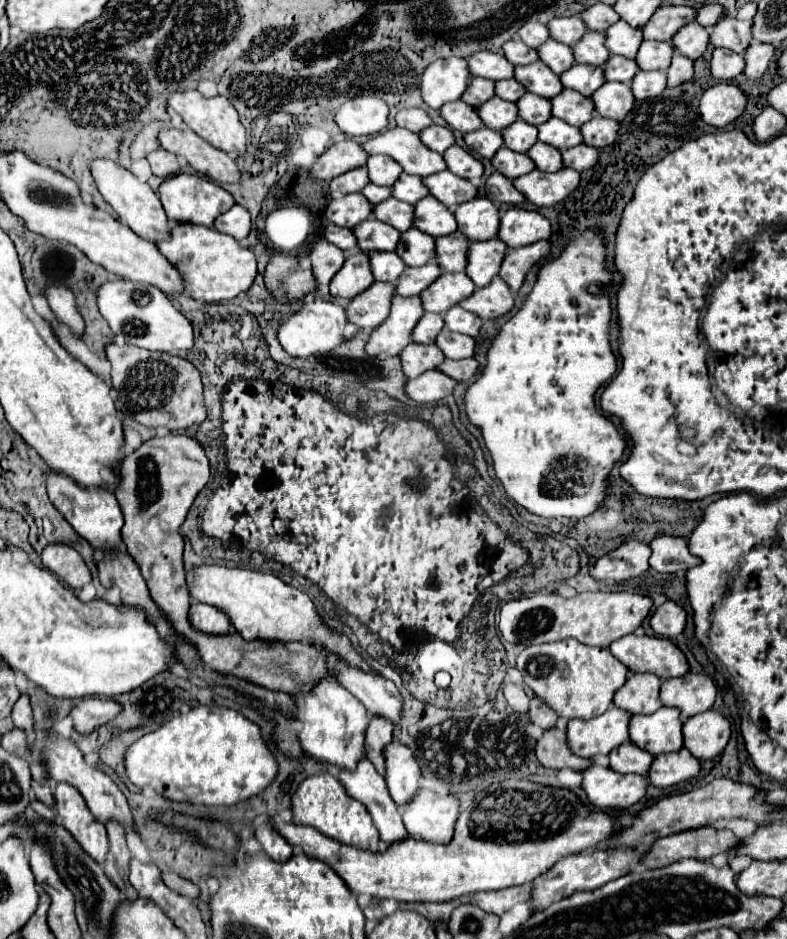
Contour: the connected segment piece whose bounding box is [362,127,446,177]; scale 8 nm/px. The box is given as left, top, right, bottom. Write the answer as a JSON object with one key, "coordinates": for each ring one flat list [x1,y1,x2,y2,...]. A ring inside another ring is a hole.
{"coordinates":[[394,127,382,131,378,137,370,139,362,145,370,155,390,155,400,167,418,177,428,177,446,169,446,161,440,153,426,149,422,141,418,141,418,133,410,133,408,129]]}

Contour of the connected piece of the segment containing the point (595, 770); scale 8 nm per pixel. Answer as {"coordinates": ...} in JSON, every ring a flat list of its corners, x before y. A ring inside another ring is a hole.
{"coordinates":[[596,761,584,771,584,791,600,809,624,809,646,797,648,777,638,773,614,773,602,761]]}

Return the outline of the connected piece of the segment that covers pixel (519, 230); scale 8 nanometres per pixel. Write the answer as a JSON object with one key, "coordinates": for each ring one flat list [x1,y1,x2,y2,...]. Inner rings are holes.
{"coordinates":[[512,207,500,219,498,237,508,247,524,247,524,245,530,245,530,243,536,243,542,239,550,239,552,225,538,211]]}

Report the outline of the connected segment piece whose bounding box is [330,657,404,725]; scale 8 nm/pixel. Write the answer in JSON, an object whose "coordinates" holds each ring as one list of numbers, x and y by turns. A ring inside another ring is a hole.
{"coordinates":[[334,657,330,659,330,667,334,669,334,675,338,677,338,683,342,687,346,687,366,709,370,715,378,715,378,717,386,717,392,721,392,725,398,723,398,719,402,719,402,695,400,691,396,689,396,685,384,677,378,677,378,675,370,675,370,673,364,673,362,669,356,669,356,667,348,667,348,665,336,665,340,661,336,661]]}

